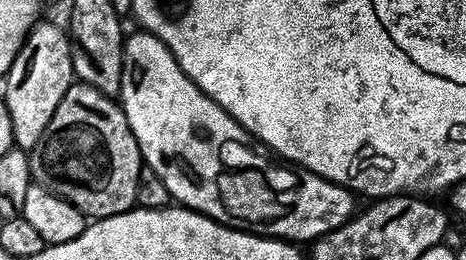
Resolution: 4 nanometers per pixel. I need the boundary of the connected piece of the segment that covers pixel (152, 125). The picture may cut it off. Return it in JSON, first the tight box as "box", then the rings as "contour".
{"box":[119,32,359,243],"contour":[[[136,32],[125,37],[119,104],[127,115],[135,143],[139,143],[142,162],[163,179],[170,198],[178,206],[193,209],[220,225],[241,229],[244,233],[278,237],[281,241],[294,243],[312,243],[355,216],[359,204],[352,189],[344,189],[323,179],[307,167],[294,168],[290,162],[271,152],[187,76],[173,52],[155,34]]]}

